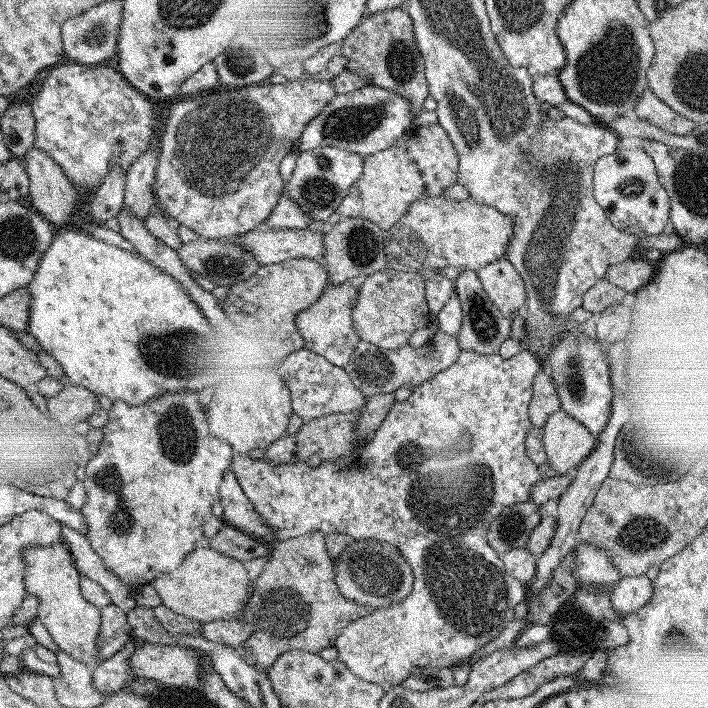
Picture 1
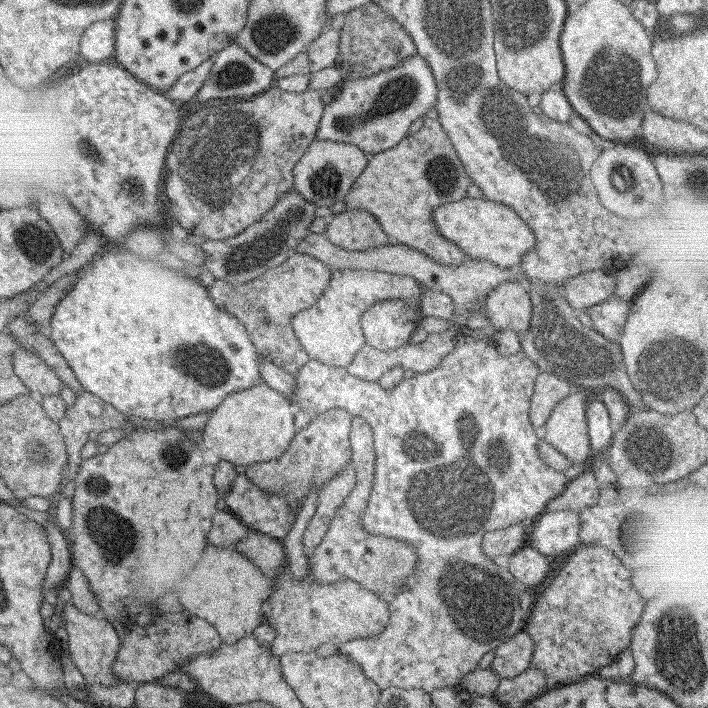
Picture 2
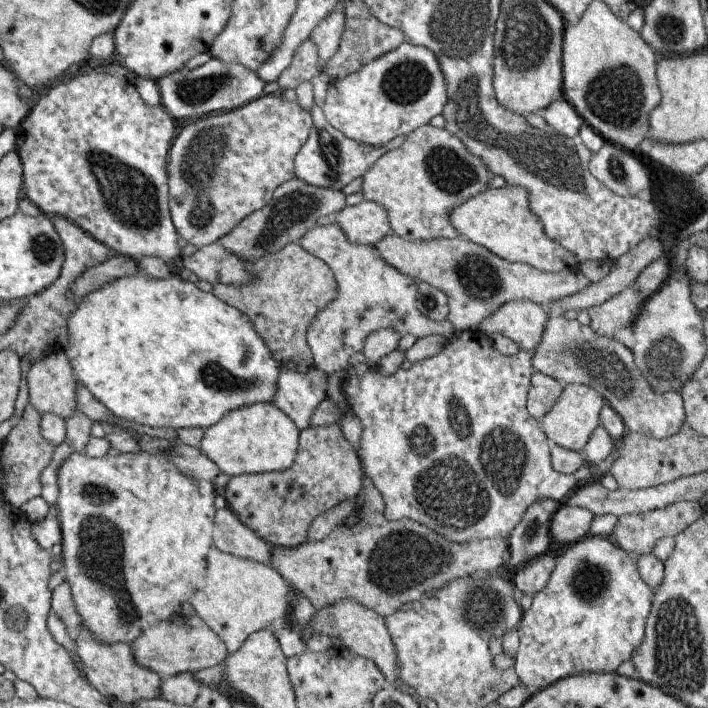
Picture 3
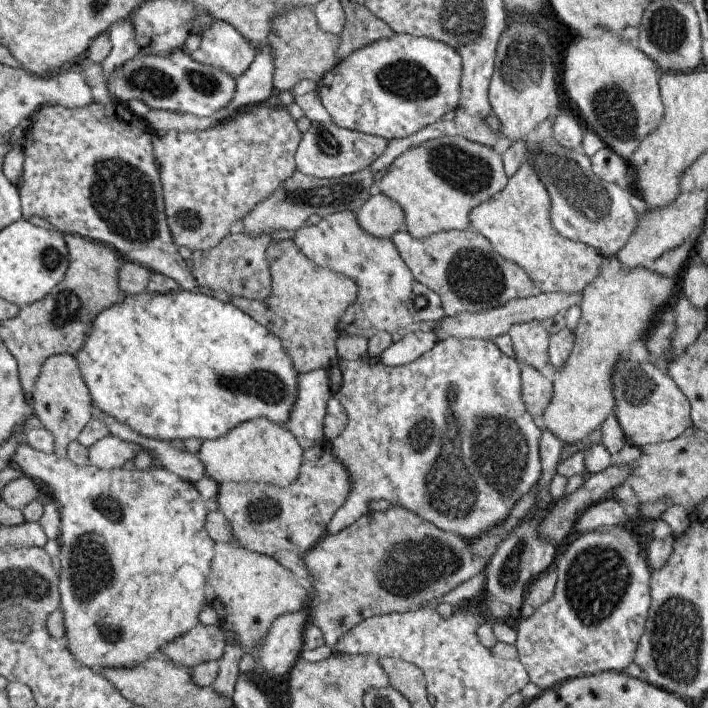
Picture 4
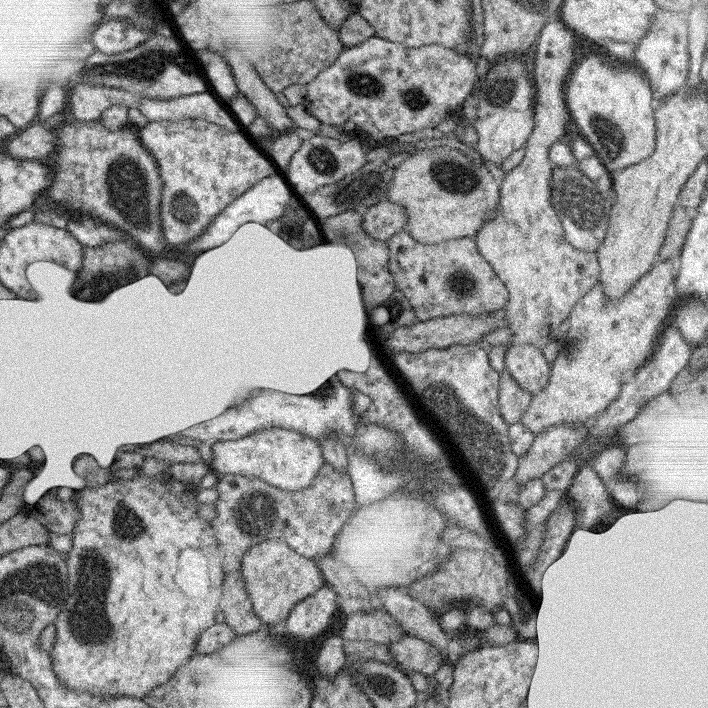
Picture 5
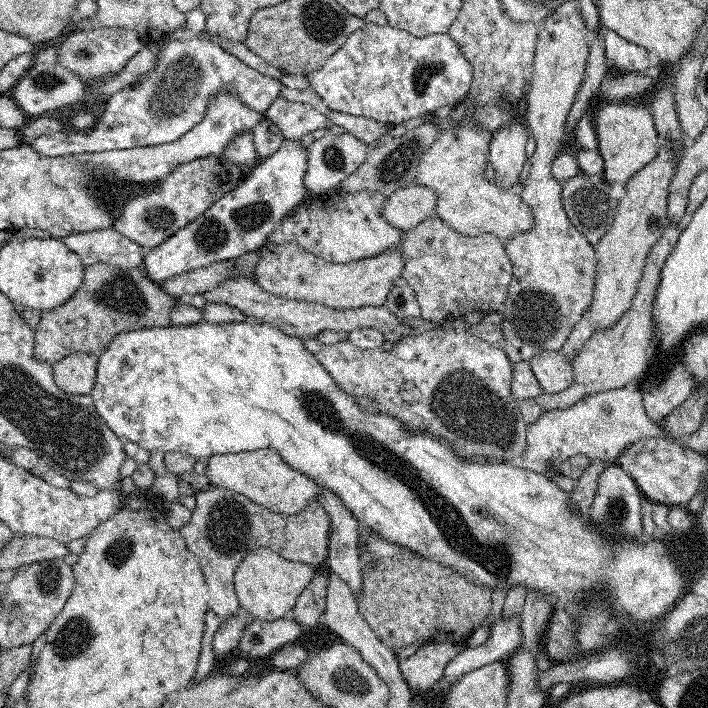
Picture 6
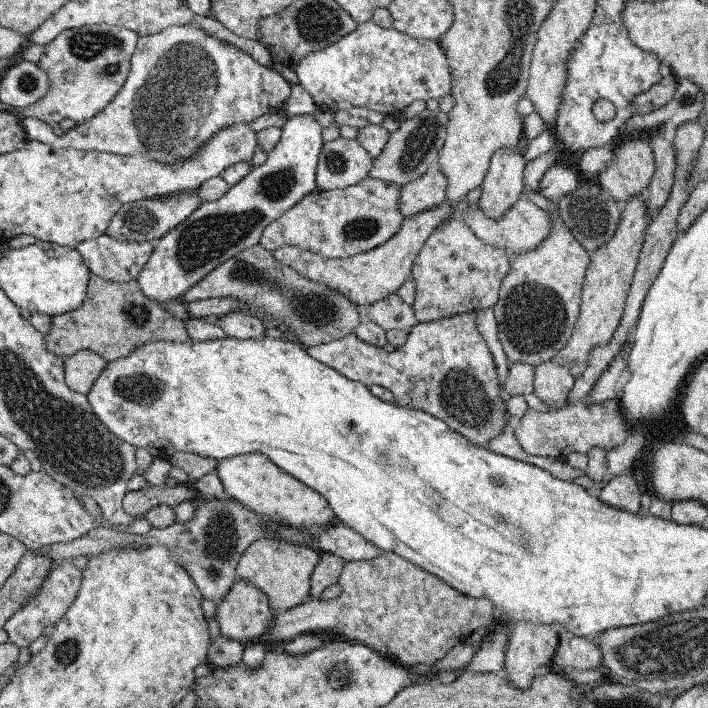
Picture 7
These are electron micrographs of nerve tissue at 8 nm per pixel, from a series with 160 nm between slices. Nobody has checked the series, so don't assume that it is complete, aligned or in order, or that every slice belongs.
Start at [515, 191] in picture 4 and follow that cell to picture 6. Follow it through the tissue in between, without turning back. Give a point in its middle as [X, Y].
[553, 266]

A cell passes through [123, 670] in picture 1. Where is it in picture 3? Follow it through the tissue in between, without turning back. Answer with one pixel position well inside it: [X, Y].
[184, 645]

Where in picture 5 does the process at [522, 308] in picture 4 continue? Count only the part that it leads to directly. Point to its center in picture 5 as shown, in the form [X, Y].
[440, 333]

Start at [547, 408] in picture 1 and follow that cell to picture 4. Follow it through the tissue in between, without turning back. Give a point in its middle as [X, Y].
[536, 391]

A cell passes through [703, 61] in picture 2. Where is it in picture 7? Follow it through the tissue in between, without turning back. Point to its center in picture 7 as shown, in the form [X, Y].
[609, 273]

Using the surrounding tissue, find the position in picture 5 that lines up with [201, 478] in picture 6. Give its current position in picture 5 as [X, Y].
[212, 470]

